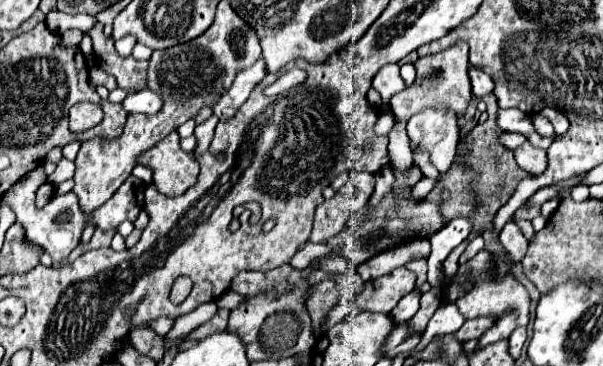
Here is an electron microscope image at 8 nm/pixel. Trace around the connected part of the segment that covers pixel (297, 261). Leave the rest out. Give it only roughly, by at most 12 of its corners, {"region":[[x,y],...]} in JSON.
{"region":[[306,241],[288,261],[294,269],[306,269],[312,259],[328,255],[326,243]]}

